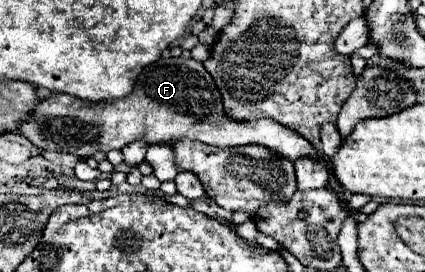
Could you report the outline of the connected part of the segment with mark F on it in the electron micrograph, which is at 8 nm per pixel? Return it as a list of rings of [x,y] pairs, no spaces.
[[[162,56],[158,62],[146,66],[134,90],[126,98],[88,104],[68,94],[52,94],[40,100],[36,108],[20,124],[18,132],[40,150],[70,152],[78,158],[90,158],[96,152],[122,150],[126,144],[144,140],[146,144],[168,144],[172,140],[190,138],[218,148],[232,146],[264,146],[276,154],[284,154],[290,162],[310,156],[320,160],[322,154],[298,132],[286,132],[286,126],[272,120],[256,120],[252,124],[234,122],[226,116],[220,90],[216,88],[210,72],[196,60]]]

